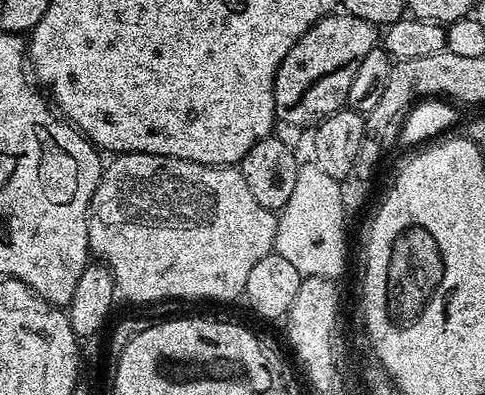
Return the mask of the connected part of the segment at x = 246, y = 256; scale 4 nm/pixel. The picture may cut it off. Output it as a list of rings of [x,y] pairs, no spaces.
[[[118,154],[114,162],[104,167],[101,179],[91,196],[89,219],[87,220],[87,236],[89,252],[94,259],[100,260],[109,267],[113,274],[114,287],[125,298],[133,302],[161,302],[164,298],[214,298],[217,302],[225,302],[228,298],[240,299],[245,293],[247,276],[251,268],[263,260],[263,256],[274,253],[273,241],[277,227],[277,214],[263,208],[255,196],[251,196],[251,188],[247,188],[247,180],[243,180],[237,166],[208,166],[195,164],[182,158],[168,158],[158,154]]]

